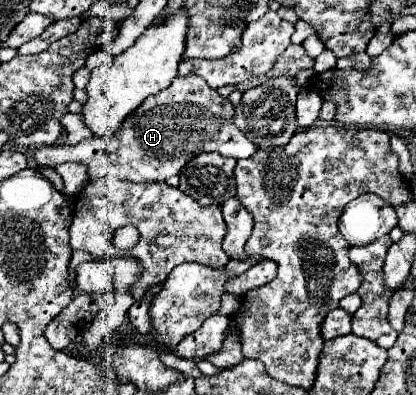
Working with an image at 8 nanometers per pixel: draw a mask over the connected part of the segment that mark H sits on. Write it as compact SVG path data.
M176 76L170 88L150 96L132 112L122 128L112 138L90 138L76 146L40 146L34 150L34 158L40 166L54 168L62 162L80 162L88 168L90 180L102 178L102 176L116 176L118 180L130 180L130 182L162 182L170 176L176 176L180 168L192 160L192 156L198 156L200 152L220 152L226 158L248 158L256 152L256 146L234 126L234 106L228 98L222 98L214 88L206 84L200 76Z

